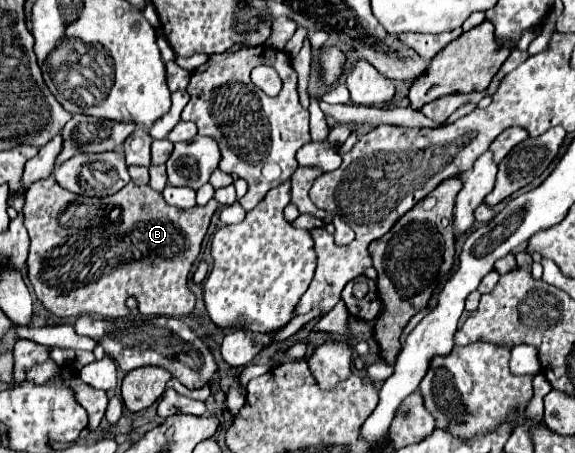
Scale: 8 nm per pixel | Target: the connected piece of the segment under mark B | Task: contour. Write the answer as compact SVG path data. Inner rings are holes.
M54 177L50 179L42 179L42 181L34 181L26 193L26 207L24 207L24 215L26 215L26 229L30 233L30 255L28 255L28 279L36 291L36 297L42 301L42 305L58 315L58 317L78 317L78 315L102 315L102 317L126 317L128 315L128 307L126 307L126 299L128 297L136 297L138 301L138 311L142 315L168 315L168 317L190 317L192 311L194 311L194 303L196 303L196 297L192 295L192 291L188 289L186 285L186 279L188 279L188 273L190 273L190 267L192 263L196 261L198 253L200 253L200 245L202 245L202 239L208 231L208 225L210 225L210 219L216 211L218 203L212 199L208 201L204 207L192 207L192 209L178 209L178 207L172 207L164 201L162 193L154 191L150 185L134 185L134 183L128 183L126 187L122 187L118 193L114 195L108 195L108 197L84 197L84 195L76 195L76 193L70 193L66 191L64 187L60 187ZM114 259L134 259L134 261L118 261L116 265Z

